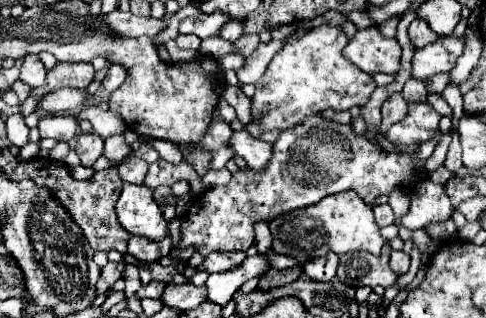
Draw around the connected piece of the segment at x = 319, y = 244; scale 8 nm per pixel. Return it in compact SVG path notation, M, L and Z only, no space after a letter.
M353 190L331 194L313 206L281 214L269 222L269 230L273 236L273 252L295 258L299 264L305 264L307 258L325 256L327 252L343 254L351 250L367 250L377 256L385 244L385 238L375 224L373 210L365 206Z

